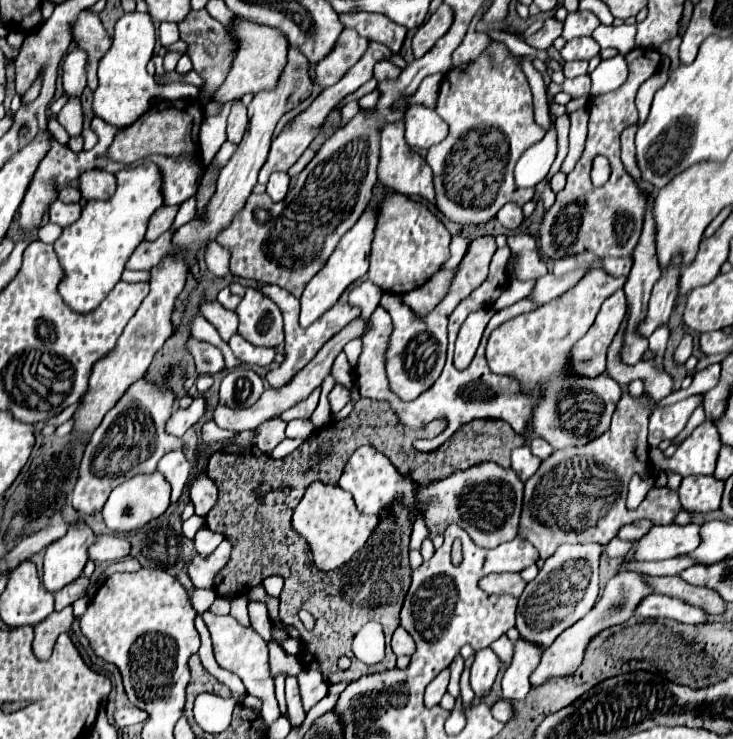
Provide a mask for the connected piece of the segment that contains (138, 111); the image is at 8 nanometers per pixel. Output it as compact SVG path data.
M126 12L122 18L118 18L114 26L112 46L102 56L98 64L98 88L94 92L92 112L94 116L100 116L108 124L114 126L130 126L134 124L148 108L148 100L152 96L160 96L162 99L195 99L198 97L199 88L192 84L171 83L158 86L150 74L146 74L146 64L152 58L156 42L156 30L152 24L150 12Z

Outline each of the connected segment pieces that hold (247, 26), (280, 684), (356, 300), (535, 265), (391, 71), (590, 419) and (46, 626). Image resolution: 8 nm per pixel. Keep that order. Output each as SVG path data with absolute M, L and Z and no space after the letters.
M236 16L230 24L230 34L236 40L236 56L230 68L230 74L226 82L218 88L214 94L214 100L218 102L230 102L234 98L240 98L244 94L258 94L262 90L272 90L276 88L280 80L280 72L284 72L286 62L288 62L288 38L280 28L274 26L262 26L252 20L246 20L242 16Z
M276 676L274 678L276 699L278 700L282 716L285 716L287 713L287 705L284 693L284 678L286 678L286 676Z
M370 280L360 282L352 292L350 292L350 304L360 308L360 316L358 318L368 318L372 314L372 308L376 308L376 304L382 298L382 290L372 284Z
M524 232L508 236L508 246L512 254L518 256L516 262L516 278L526 282L526 280L536 280L542 274L546 274L546 264L542 262L538 254L536 240Z
M380 62L380 64L376 64L376 68L374 68L374 78L378 80L378 84L380 82L384 82L384 80L396 80L398 76L400 76L400 68L398 66L394 66L392 62Z
M596 268L596 270L588 272L568 292L558 296L556 300L504 322L490 334L490 340L486 346L486 358L488 358L490 370L496 374L508 374L508 376L516 378L518 384L522 386L524 394L532 394L534 388L540 388L540 394L536 398L534 412L532 412L534 434L548 440L554 448L582 444L584 440L592 440L592 438L604 434L610 426L610 418L616 408L616 400L620 400L620 392L622 392L620 384L606 372L600 376L594 376L594 378L576 374L572 370L570 354L572 354L572 344L576 344L594 323L594 318L596 318L602 302L608 296L612 296L616 290L620 290L624 286L624 282L626 282L626 278L606 276L606 272L602 268Z
M66 606L60 612L52 612L46 620L42 620L38 626L34 626L34 652L38 658L50 658L52 648L56 644L56 638L62 632L70 632L74 622L74 614L72 614L72 606Z

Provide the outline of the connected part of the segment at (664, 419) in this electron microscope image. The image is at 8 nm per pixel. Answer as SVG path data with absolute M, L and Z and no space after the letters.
M694 394L676 404L654 410L654 414L650 416L650 434L648 434L650 448L658 446L662 440L674 440L684 430L692 412L702 404L704 394Z

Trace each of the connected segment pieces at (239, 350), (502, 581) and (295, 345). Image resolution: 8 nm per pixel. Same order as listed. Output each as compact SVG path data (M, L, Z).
M238 332L228 340L228 346L232 348L234 356L248 366L268 366L274 360L274 348L260 348L244 340Z
M488 574L480 580L480 588L488 594L510 594L510 596L520 596L524 590L526 582L520 578L520 574Z
M264 284L264 286L258 286L260 292L264 292L266 296L270 296L272 300L276 300L280 304L280 310L284 312L284 332L286 332L286 360L268 372L266 380L270 382L270 386L280 386L280 384L286 384L300 368L304 368L304 364L308 364L308 360L312 360L316 356L316 352L324 346L326 340L330 340L338 330L342 330L348 322L352 322L356 316L358 316L358 310L352 308L350 304L336 304L332 306L322 318L318 318L312 326L308 328L300 328L298 326L298 316L300 311L299 299L293 296L288 290L280 288L280 286L272 286L272 284Z

